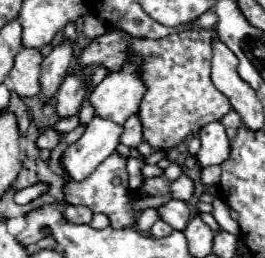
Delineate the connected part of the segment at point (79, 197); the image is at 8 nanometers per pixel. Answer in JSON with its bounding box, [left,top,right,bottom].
[64,152,138,228]

